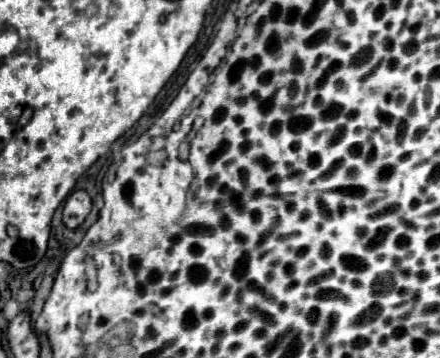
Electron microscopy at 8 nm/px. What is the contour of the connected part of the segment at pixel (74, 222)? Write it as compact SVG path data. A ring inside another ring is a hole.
M75 190L69 198L66 199L62 218L64 225L69 229L78 228L91 212L91 198L85 190Z

